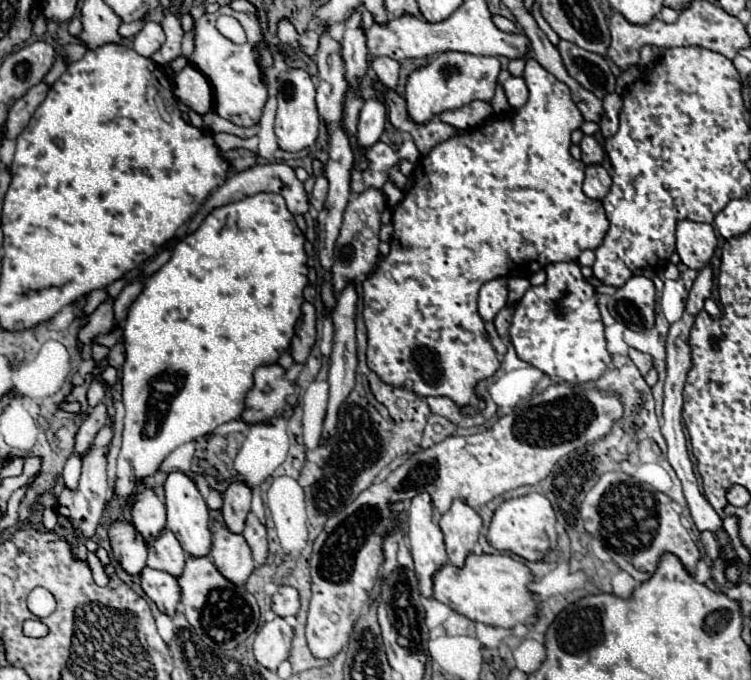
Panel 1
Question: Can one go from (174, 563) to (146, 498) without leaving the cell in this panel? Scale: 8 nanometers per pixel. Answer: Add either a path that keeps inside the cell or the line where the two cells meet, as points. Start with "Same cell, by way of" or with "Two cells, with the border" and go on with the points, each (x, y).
Two cells, with the border (147, 546), (153, 545), (156, 542), (156, 539), (158, 539), (158, 537), (162, 535), (164, 529), (167, 528)

